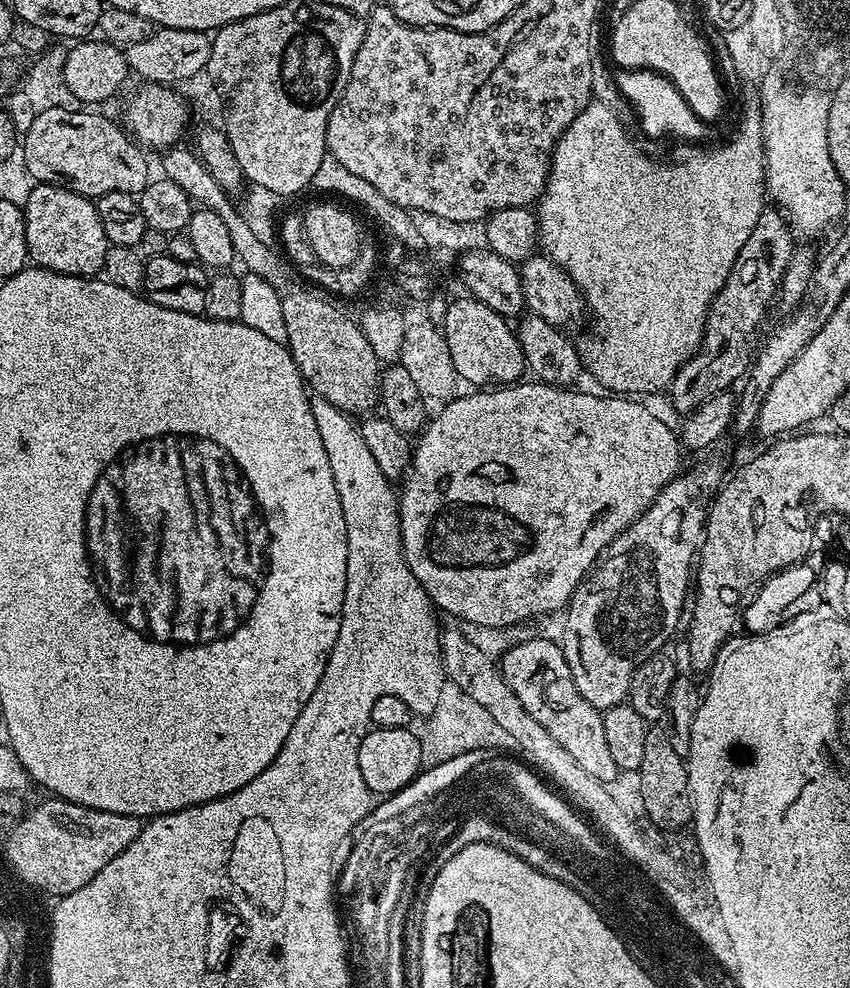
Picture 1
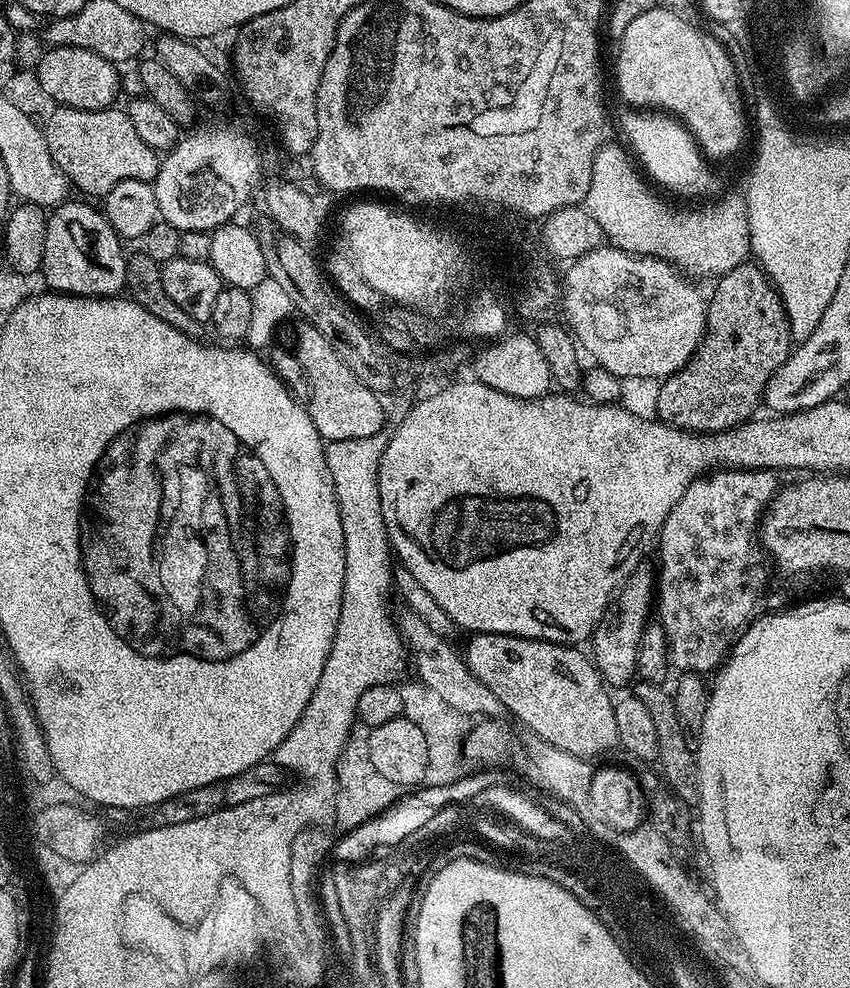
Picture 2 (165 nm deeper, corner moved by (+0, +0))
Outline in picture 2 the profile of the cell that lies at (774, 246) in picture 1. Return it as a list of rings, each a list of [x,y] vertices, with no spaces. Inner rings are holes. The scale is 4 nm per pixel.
[[[743,262],[734,267],[718,282],[718,286],[711,289],[706,300],[708,306],[708,329],[704,332],[702,342],[696,347],[696,352],[688,359],[686,366],[682,366],[672,376],[663,377],[660,389],[658,390],[656,415],[663,424],[668,424],[671,428],[681,428],[684,432],[694,432],[697,434],[707,434],[709,432],[730,432],[740,424],[747,424],[749,420],[757,415],[756,407],[759,409],[762,404],[764,387],[770,382],[770,378],[782,367],[789,358],[794,348],[792,331],[788,325],[788,315],[784,309],[782,298],[776,293],[776,288],[759,264],[755,262]]]

